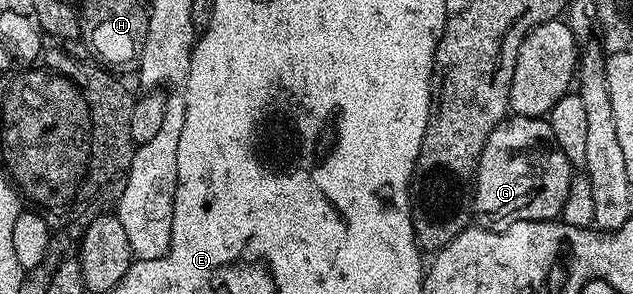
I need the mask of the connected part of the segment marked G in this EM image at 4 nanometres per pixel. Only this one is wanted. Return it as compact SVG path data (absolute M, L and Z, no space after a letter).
M507 118L496 129L492 129L478 158L478 169L473 174L473 218L486 229L501 229L516 221L558 219L561 211L566 207L566 198L570 195L570 173L572 173L571 163L561 151L549 122L545 118Z

